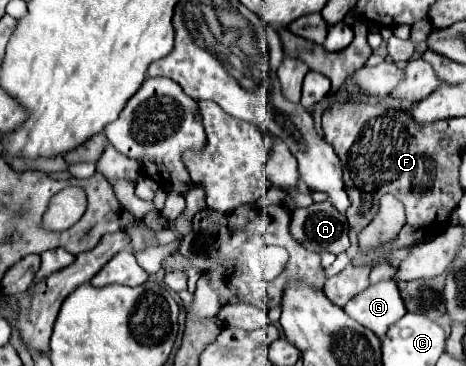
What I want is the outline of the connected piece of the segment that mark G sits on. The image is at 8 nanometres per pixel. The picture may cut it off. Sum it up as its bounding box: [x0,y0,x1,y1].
[344,280,406,338]

